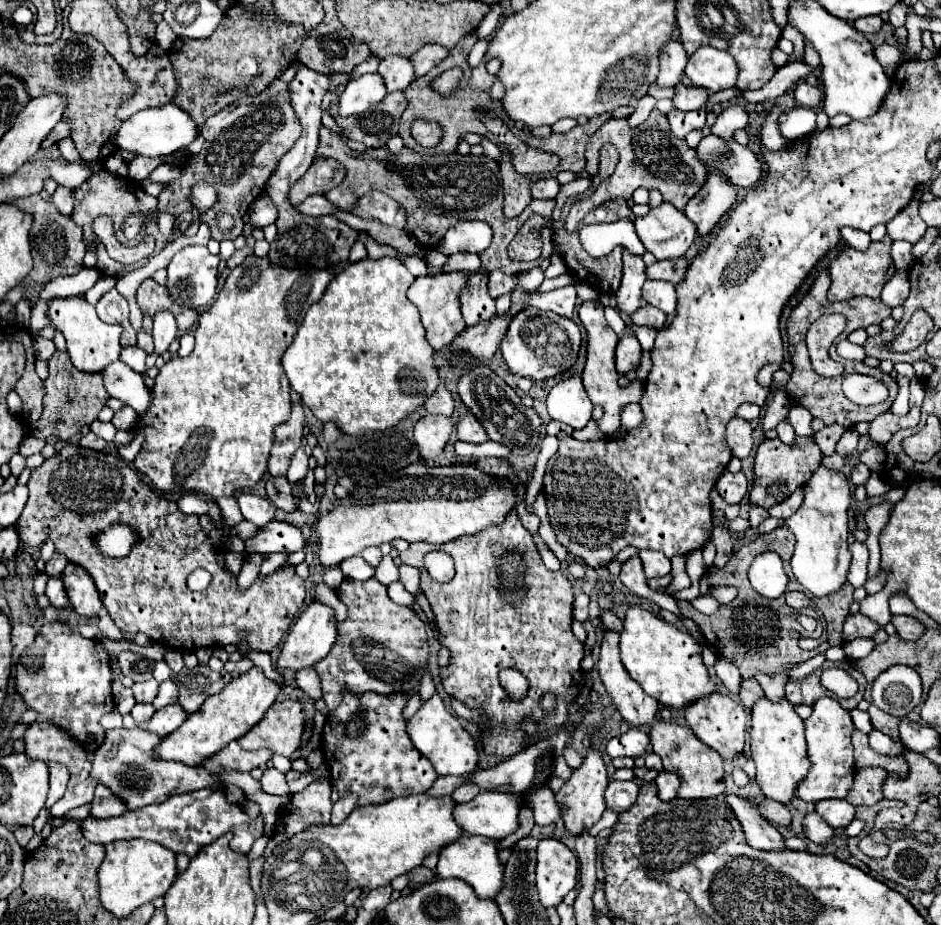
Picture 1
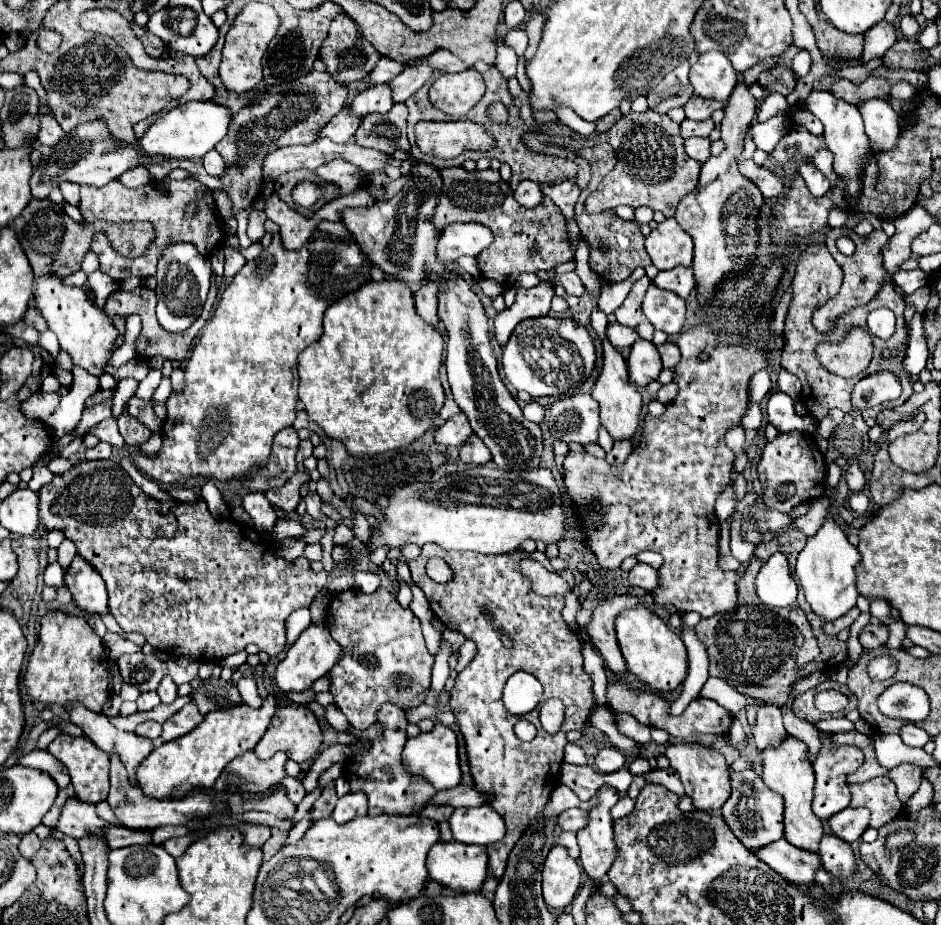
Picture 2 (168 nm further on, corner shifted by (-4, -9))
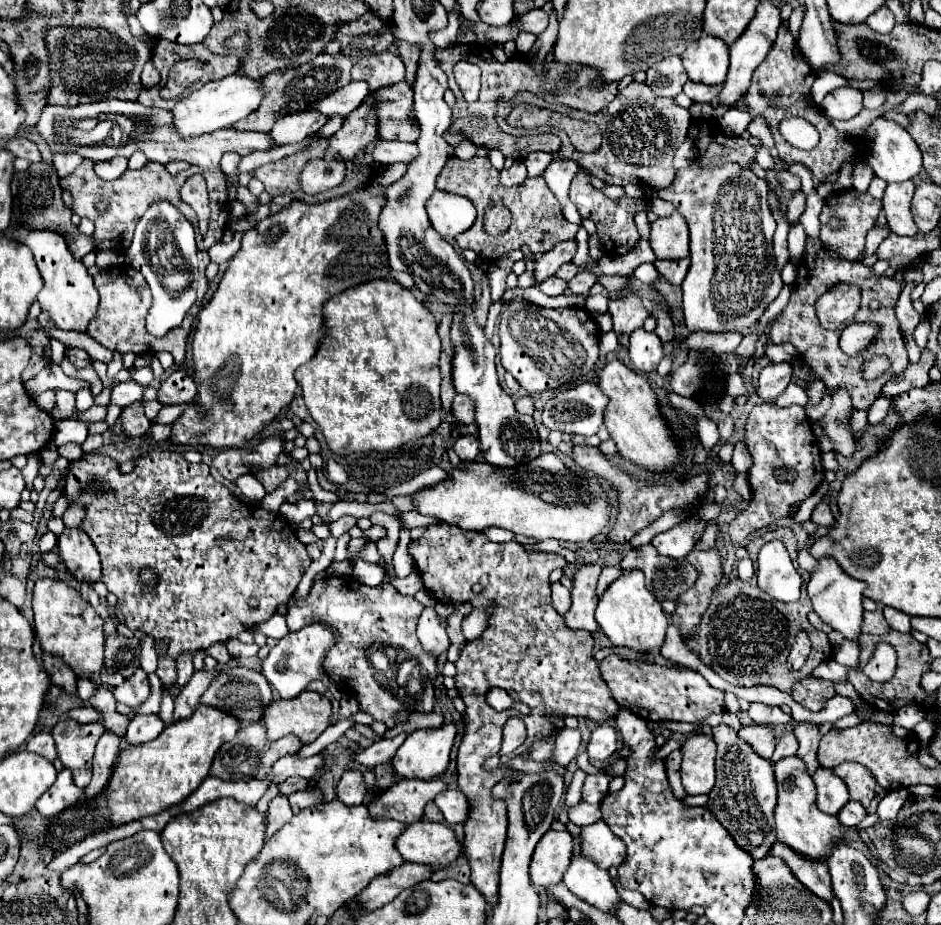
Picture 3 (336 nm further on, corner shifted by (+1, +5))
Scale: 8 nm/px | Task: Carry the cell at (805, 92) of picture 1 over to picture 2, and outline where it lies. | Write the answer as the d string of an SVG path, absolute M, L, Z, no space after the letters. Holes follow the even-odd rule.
M815 90L811 92L811 96L807 98L807 108L823 122L823 138L825 138L825 144L827 148L835 154L835 162L833 162L833 168L835 172L839 172L839 176L843 176L847 180L847 196L857 196L859 192L859 174L861 174L861 166L863 166L863 160L865 156L869 154L869 140L867 140L867 134L863 130L863 120L861 120L861 114L859 110L849 104L849 102L843 102L839 98L835 98L833 94L829 92L823 92L823 90Z

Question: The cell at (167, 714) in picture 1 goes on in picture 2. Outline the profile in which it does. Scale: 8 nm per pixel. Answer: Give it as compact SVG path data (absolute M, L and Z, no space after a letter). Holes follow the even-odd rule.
M189 702L187 706L183 706L179 712L175 712L165 724L163 724L163 732L161 732L161 742L169 742L175 740L187 732L191 732L199 722L203 720L203 716L199 714L197 706L193 702Z

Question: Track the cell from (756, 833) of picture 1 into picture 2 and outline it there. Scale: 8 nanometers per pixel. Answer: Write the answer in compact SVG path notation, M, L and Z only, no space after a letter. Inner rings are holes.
M777 840L769 846L757 848L755 856L761 858L767 866L771 866L775 872L779 872L783 878L787 878L793 886L803 890L815 884L813 874L821 866L819 854L803 852L787 840Z

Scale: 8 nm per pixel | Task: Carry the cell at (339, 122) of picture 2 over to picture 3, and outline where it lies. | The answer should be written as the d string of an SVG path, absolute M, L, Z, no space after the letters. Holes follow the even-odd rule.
M306 112L306 114L290 114L274 124L274 128L268 132L274 146L284 146L284 144L296 144L302 142L306 136L318 132L324 126L324 116L316 112Z

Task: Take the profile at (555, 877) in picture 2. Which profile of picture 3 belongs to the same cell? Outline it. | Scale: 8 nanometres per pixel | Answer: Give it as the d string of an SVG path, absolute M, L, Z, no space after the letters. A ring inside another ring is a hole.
M548 830L532 854L532 862L530 862L532 884L544 888L558 884L570 864L572 848L574 848L572 836L566 830L562 832Z

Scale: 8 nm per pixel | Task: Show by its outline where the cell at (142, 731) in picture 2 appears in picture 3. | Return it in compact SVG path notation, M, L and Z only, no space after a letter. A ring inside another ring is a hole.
M136 714L128 728L126 728L126 740L128 744L146 744L160 736L160 730L164 728L164 722L158 714Z

